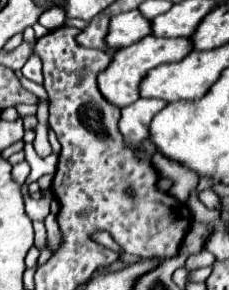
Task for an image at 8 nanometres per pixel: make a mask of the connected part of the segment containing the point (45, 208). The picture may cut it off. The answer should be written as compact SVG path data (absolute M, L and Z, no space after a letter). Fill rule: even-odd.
M27 185L23 187L23 195L25 195L25 209L27 209L27 215L29 215L31 219L43 221L43 219L47 217L47 213L49 213L49 199L31 199Z

